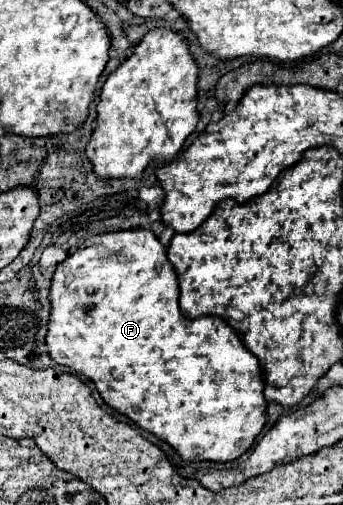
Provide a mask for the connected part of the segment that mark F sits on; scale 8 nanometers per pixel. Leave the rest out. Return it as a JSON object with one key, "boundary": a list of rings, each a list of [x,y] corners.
{"boundary":[[[139,228],[139,230],[119,230],[92,236],[79,247],[77,252],[73,252],[61,264],[57,264],[53,278],[51,278],[49,300],[51,300],[51,314],[49,314],[49,330],[47,330],[47,338],[45,338],[49,356],[57,364],[69,366],[73,372],[89,378],[97,386],[97,390],[107,406],[125,414],[139,428],[143,428],[143,430],[155,434],[157,438],[165,440],[167,444],[171,444],[183,460],[213,460],[213,462],[235,460],[253,444],[253,440],[265,426],[267,402],[263,396],[265,380],[263,380],[263,370],[259,366],[259,360],[243,346],[239,336],[233,332],[233,328],[225,320],[221,320],[217,316],[203,316],[197,320],[189,320],[181,314],[177,274],[173,270],[173,264],[167,258],[167,248],[155,238],[153,232]]]}

